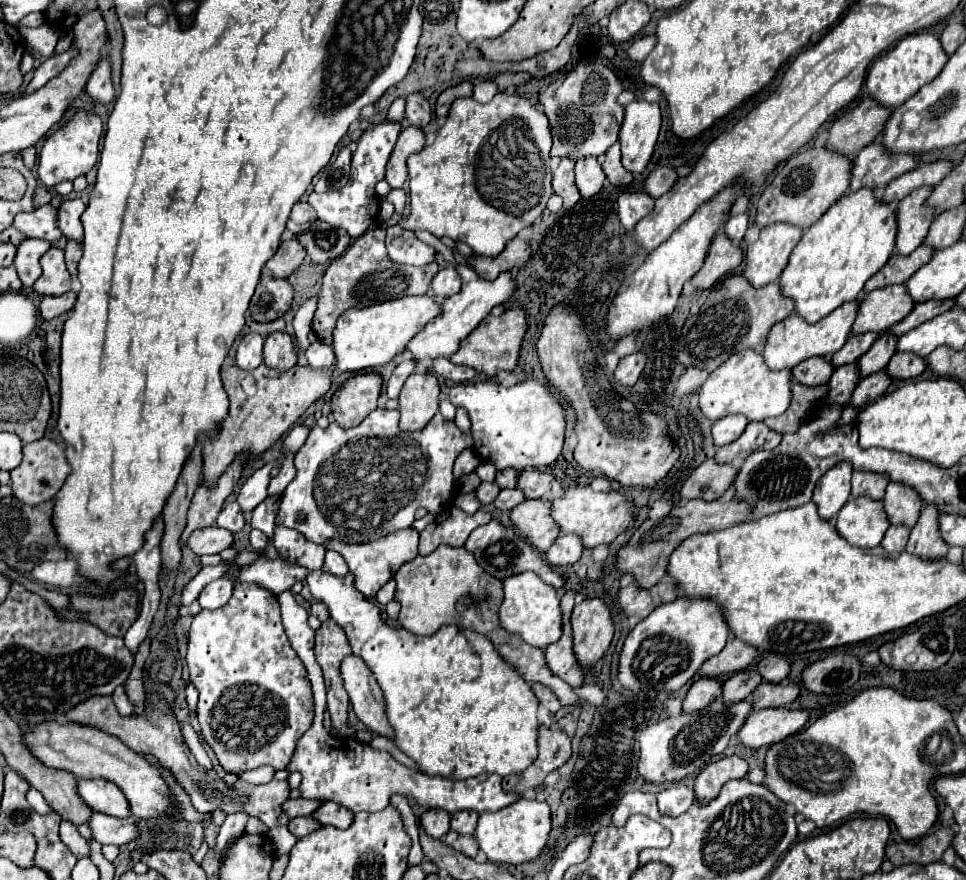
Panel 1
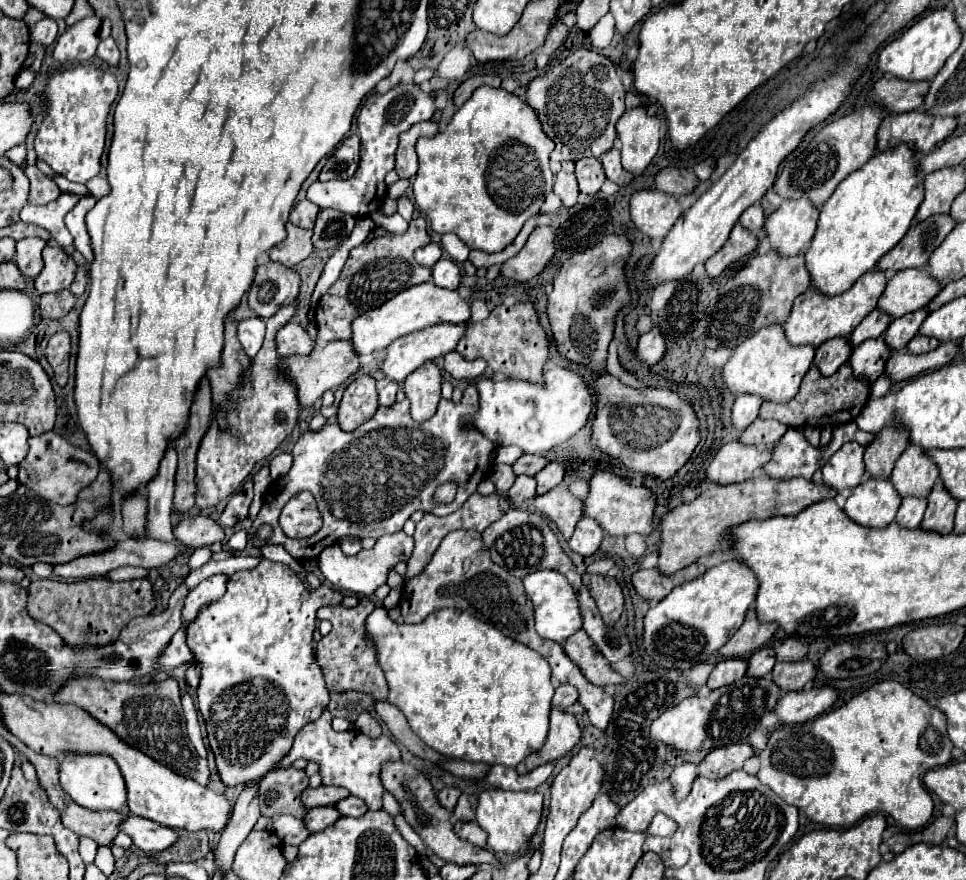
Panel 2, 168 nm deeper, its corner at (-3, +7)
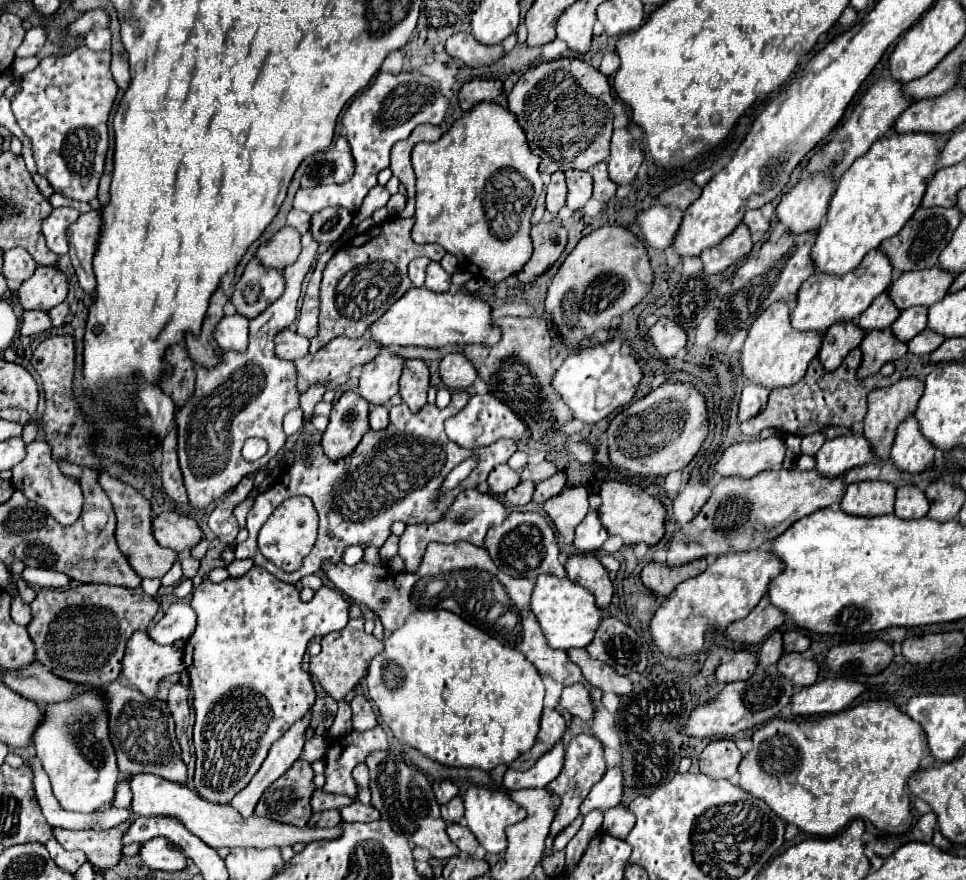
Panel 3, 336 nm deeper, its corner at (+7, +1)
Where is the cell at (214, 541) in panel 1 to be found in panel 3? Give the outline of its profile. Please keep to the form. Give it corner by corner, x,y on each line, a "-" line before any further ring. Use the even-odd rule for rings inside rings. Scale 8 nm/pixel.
164,511
152,519
152,533
160,547
168,547
176,553
190,551
202,539
198,523
174,511

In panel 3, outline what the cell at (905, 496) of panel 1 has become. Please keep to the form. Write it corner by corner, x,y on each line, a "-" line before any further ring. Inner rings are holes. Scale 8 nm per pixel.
910,415
898,427
890,457
898,469
908,473
922,473
932,465
934,451
934,445
930,445
930,441
922,437
918,421
914,421
914,415

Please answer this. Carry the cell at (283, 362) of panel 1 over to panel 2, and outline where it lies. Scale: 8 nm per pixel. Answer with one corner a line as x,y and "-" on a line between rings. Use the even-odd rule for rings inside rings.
286,323
276,335
276,351
280,357
308,355
314,349
314,341
308,337
306,329
298,323

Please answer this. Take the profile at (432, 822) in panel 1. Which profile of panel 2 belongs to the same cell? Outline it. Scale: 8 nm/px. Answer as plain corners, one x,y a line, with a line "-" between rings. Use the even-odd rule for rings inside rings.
444,787
444,789
438,793
438,803
440,803
444,809
452,811
454,805
456,805
456,801
458,801
458,797
460,797
460,789
456,789
456,787

